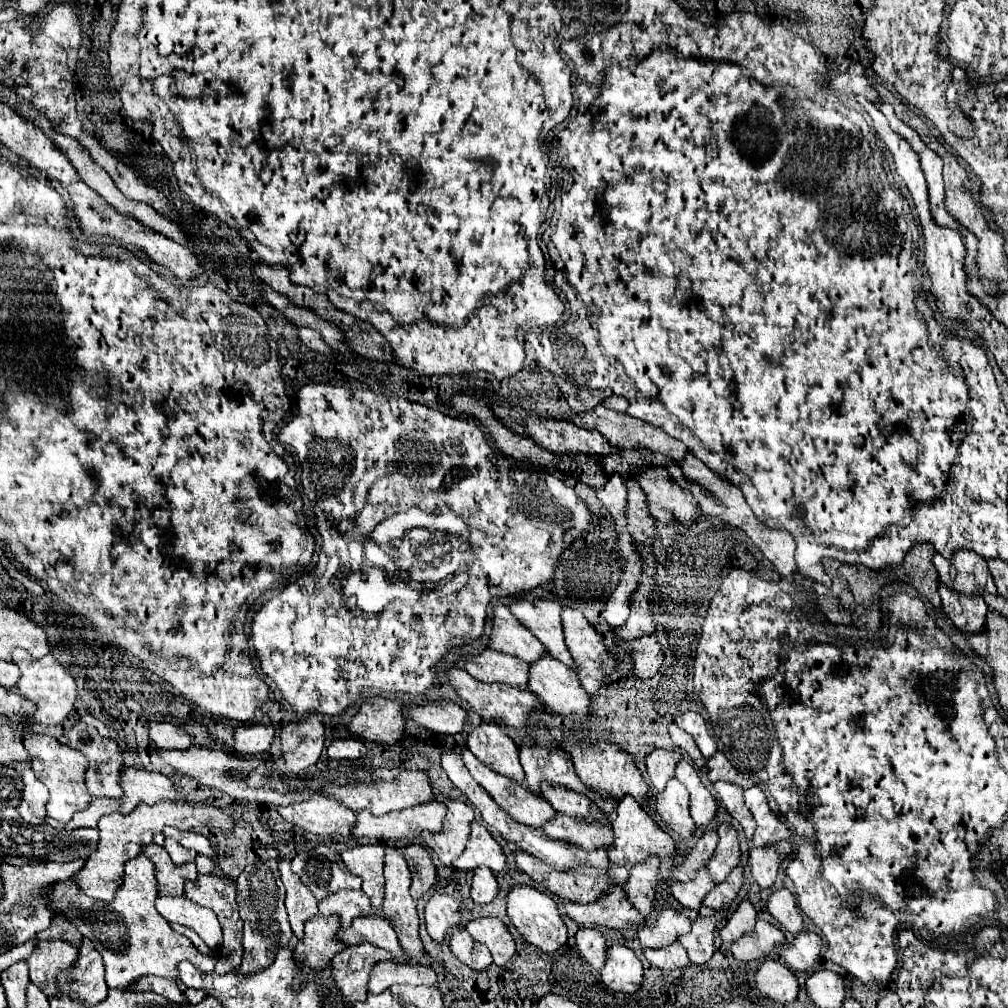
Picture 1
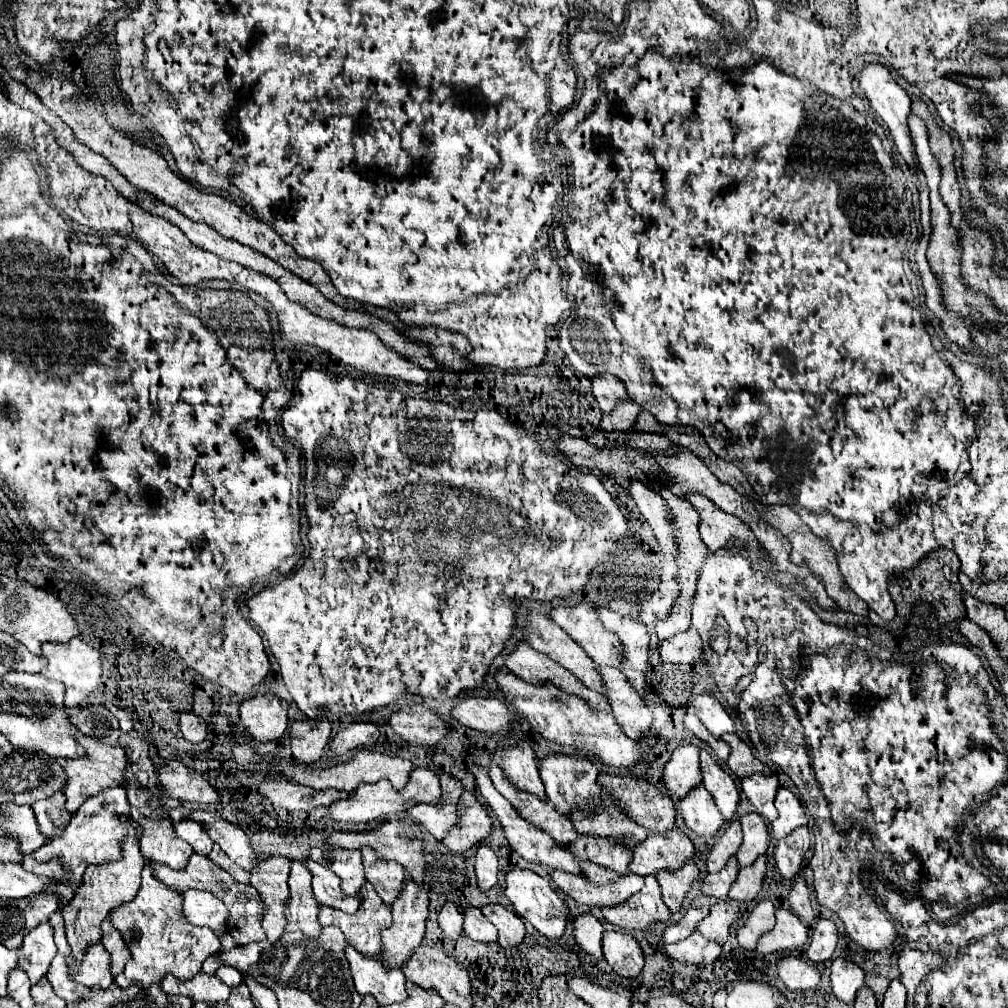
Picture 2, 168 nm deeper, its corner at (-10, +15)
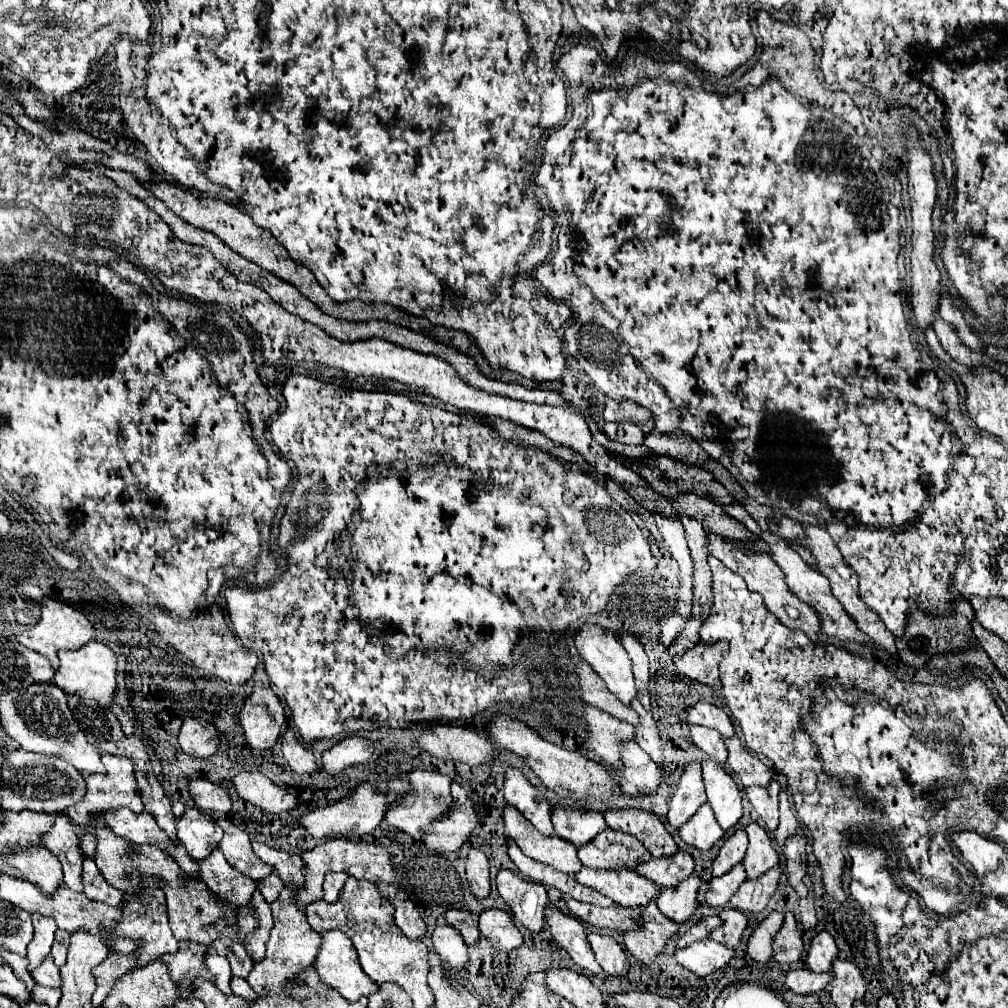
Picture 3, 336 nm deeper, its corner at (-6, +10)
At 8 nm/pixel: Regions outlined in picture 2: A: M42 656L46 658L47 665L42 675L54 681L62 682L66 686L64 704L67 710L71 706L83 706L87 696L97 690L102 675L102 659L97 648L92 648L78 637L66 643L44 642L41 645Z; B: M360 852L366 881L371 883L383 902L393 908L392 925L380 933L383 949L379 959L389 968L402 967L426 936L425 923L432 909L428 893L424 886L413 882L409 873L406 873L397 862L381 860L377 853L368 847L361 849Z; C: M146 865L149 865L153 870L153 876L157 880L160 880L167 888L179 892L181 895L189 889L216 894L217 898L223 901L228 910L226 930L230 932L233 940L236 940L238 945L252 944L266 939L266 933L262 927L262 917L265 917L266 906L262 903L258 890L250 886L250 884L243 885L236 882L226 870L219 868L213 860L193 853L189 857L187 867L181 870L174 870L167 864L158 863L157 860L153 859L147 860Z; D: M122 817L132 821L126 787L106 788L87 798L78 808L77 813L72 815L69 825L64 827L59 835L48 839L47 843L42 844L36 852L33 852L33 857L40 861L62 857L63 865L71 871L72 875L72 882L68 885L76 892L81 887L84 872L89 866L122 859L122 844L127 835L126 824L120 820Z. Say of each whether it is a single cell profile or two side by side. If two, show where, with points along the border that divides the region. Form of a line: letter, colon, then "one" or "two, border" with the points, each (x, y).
A: one
B: two, border (406, 873), (404, 883), (392, 906)
C: one
D: one

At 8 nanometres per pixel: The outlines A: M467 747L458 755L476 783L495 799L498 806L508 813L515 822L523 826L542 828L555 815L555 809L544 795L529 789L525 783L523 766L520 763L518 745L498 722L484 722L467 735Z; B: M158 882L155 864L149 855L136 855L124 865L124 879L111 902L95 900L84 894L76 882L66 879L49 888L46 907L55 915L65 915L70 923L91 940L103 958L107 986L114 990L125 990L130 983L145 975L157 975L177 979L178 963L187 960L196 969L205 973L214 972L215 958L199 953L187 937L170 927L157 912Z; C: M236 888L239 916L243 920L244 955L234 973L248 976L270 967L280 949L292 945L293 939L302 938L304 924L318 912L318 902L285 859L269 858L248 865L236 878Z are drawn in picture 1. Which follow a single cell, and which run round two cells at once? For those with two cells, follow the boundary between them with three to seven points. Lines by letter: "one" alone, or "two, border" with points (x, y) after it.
A: two, border (467, 746), (472, 754), (492, 770), (496, 770), (515, 781), (524, 782)
B: one
C: two, border (278, 860), (279, 878), (285, 890), (284, 907), (289, 926), (295, 937)

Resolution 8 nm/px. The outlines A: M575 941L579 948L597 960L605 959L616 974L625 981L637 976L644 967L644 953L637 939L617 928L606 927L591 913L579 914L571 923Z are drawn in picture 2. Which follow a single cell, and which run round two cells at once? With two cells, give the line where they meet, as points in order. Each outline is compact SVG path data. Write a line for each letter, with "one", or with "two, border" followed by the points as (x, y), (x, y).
A: two, border (607, 927), (601, 936), (601, 951), (604, 958)

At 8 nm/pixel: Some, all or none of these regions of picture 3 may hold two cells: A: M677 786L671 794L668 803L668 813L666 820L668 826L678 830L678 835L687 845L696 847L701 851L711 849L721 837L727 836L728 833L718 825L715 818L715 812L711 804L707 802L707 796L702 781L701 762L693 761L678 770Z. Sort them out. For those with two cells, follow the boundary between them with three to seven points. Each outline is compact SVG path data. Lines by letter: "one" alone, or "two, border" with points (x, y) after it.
A: two, border (706, 802), (691, 816), (677, 829)

